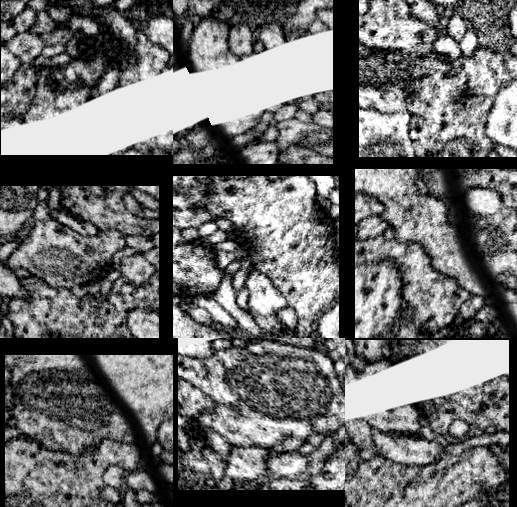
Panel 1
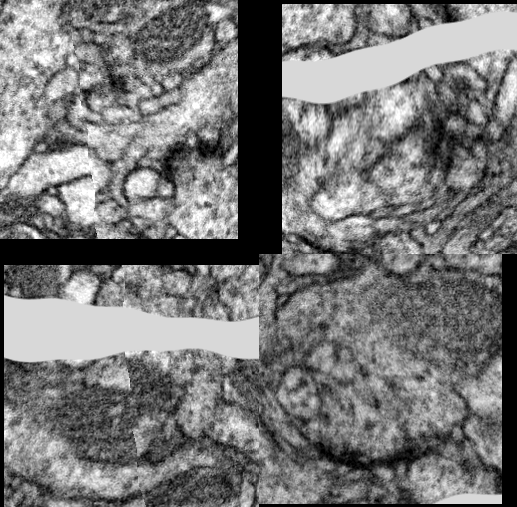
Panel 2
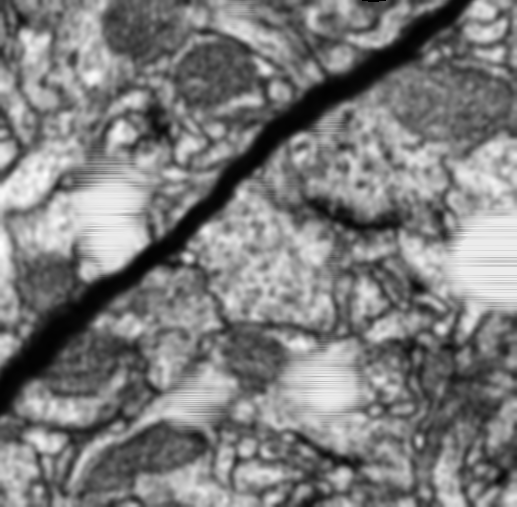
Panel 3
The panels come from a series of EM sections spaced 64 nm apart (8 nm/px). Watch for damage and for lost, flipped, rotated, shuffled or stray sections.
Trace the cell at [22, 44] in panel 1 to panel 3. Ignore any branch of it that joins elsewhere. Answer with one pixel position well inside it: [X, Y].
[368, 249]

